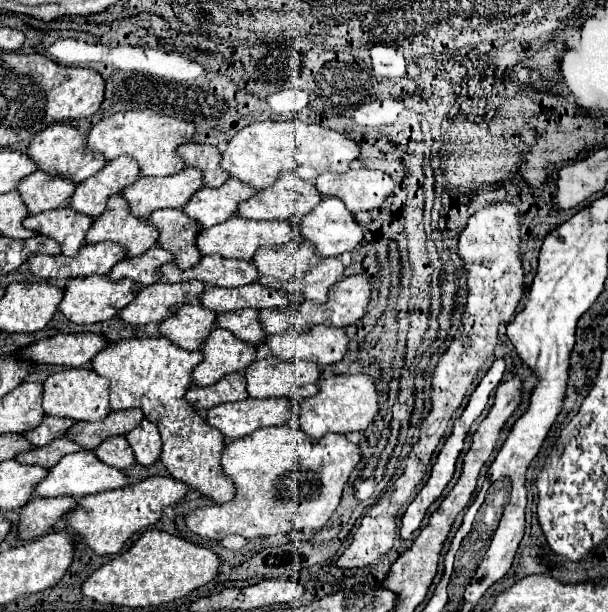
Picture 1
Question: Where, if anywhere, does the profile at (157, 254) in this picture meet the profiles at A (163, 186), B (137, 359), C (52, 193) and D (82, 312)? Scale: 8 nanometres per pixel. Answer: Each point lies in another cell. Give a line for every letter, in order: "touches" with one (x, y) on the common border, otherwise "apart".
A: apart
B: apart
C: apart
D: touches (125, 279)

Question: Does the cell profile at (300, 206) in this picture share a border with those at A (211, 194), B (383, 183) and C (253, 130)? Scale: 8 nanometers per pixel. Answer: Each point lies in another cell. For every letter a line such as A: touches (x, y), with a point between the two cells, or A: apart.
A: touches (243, 200)
B: touches (317, 189)
C: touches (286, 170)

